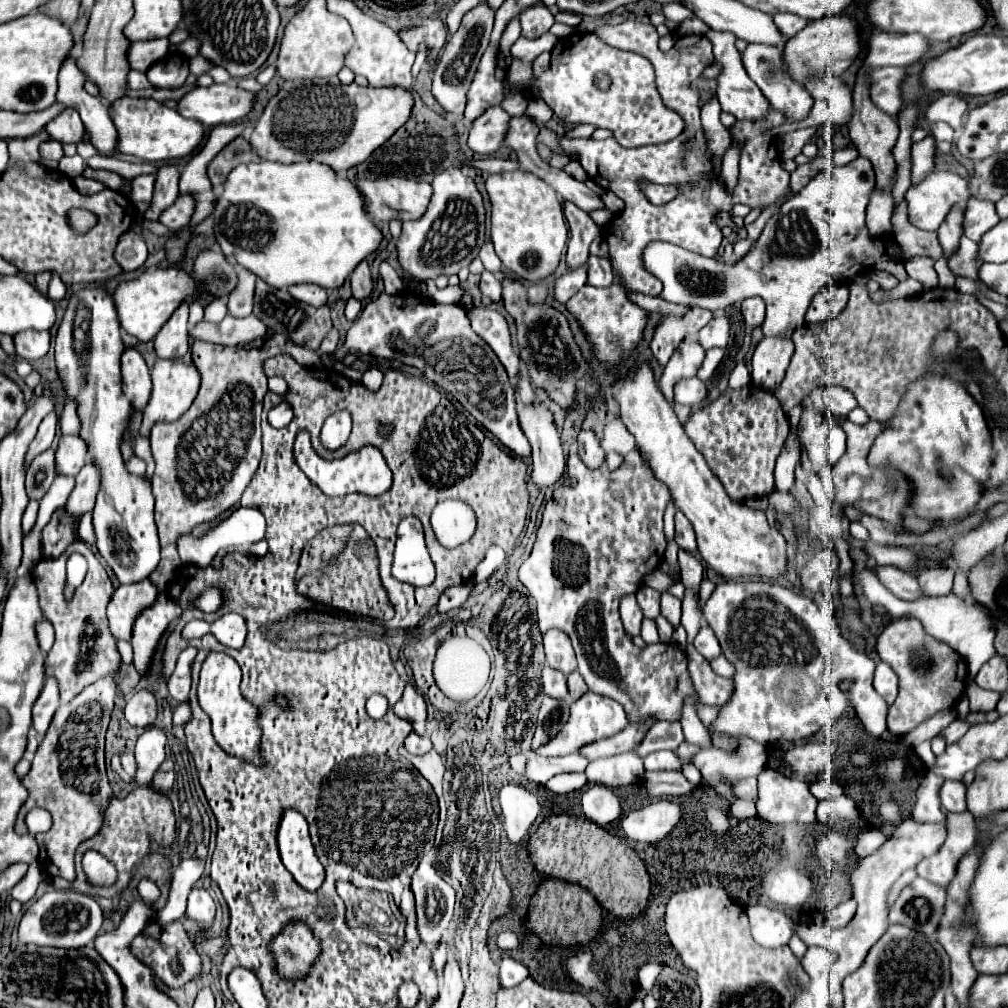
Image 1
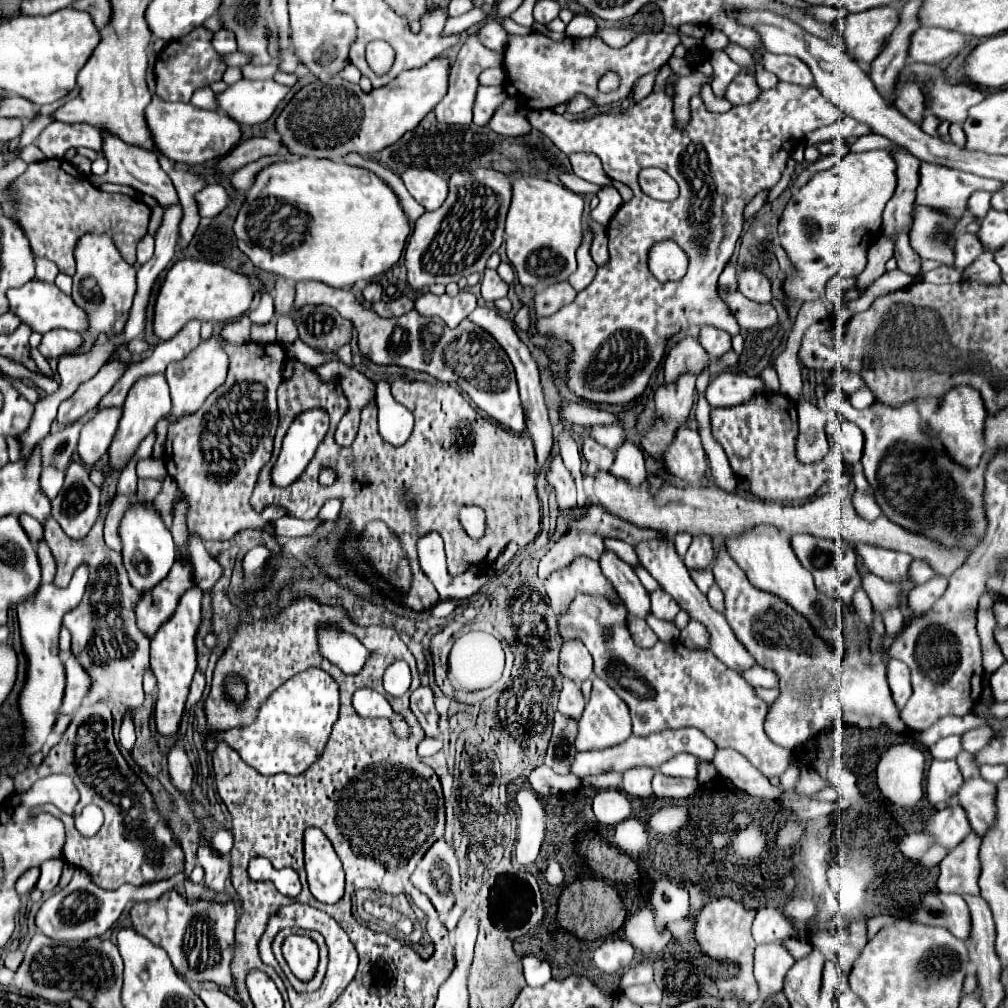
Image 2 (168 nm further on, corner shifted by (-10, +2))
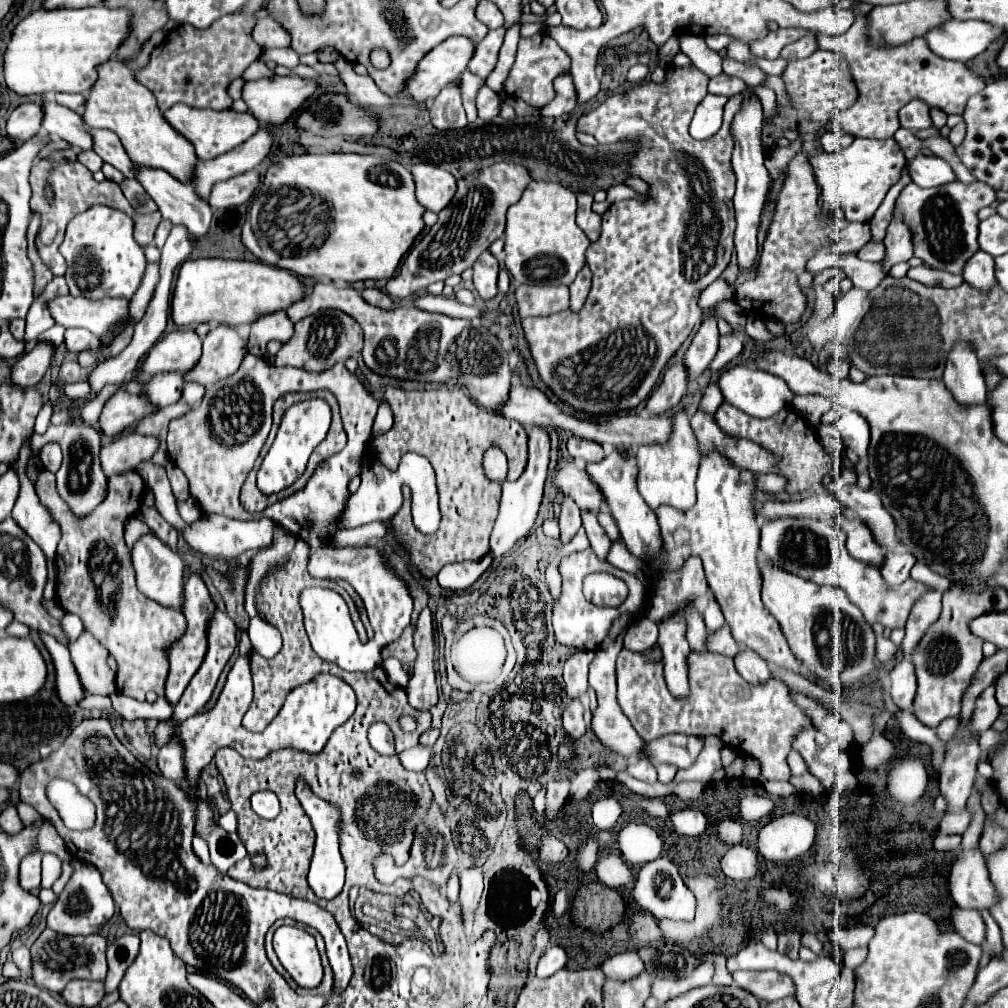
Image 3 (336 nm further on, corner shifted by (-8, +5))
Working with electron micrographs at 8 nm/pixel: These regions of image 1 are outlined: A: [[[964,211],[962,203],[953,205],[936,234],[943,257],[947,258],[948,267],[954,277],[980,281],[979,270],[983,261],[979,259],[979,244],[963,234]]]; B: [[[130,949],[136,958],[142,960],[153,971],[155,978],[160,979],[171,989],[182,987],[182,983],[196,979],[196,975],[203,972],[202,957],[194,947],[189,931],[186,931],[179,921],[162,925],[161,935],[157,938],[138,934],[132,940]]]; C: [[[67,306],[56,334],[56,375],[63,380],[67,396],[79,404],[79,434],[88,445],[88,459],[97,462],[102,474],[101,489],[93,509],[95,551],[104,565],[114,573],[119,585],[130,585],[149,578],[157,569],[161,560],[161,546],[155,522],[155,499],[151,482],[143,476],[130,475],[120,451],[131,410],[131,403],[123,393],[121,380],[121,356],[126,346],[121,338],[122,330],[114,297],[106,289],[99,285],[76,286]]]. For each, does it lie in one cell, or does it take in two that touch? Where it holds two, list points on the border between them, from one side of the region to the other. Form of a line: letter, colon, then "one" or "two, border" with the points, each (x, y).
A: two, border (963, 234), (960, 237), (957, 249), (947, 258)
B: one
C: one

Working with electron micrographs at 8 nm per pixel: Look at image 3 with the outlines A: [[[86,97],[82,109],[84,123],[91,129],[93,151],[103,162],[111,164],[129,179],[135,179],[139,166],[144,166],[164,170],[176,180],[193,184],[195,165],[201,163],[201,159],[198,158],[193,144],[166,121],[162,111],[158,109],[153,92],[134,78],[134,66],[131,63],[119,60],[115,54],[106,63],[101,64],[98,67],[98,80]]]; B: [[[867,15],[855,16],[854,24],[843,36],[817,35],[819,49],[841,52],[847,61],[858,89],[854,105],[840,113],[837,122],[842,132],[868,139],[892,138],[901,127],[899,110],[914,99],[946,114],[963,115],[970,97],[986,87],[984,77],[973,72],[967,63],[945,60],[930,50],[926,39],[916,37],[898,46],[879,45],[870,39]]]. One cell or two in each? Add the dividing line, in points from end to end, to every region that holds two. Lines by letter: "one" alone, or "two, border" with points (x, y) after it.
A: two, border (91, 129), (110, 129), (121, 142), (126, 154), (139, 165)
B: one

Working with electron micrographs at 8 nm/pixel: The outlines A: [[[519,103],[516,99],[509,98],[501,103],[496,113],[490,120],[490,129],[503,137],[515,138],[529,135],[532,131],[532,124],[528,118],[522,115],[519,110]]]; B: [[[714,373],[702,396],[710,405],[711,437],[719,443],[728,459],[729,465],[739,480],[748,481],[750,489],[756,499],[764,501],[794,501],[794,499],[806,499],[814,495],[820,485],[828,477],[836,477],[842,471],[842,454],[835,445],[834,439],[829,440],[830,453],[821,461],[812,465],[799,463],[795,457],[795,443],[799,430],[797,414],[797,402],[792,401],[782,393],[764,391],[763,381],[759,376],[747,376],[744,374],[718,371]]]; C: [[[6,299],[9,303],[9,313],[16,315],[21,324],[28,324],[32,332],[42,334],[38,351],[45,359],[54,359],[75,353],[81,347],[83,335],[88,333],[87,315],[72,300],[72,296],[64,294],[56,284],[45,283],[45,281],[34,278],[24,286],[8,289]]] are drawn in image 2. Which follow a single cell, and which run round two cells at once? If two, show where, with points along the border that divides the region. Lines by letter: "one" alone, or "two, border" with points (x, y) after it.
A: one
B: two, border (763, 391), (740, 404), (711, 408)
C: two, border (42, 334), (51, 328), (59, 327), (78, 331), (82, 335)

